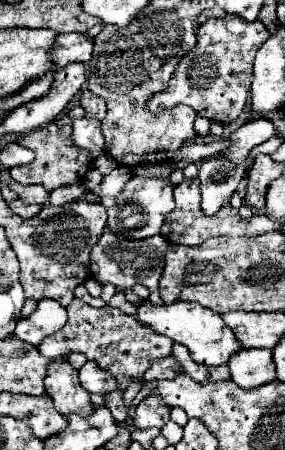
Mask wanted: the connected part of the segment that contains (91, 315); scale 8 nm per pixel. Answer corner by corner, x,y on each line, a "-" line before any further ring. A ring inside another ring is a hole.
74,298
74,302
66,310
68,310
66,326
60,332
50,334
40,342
40,346
38,346
40,354
46,358
60,358
60,356
68,356
72,352
80,352
88,360
94,360
98,366
102,366
102,370
114,374
114,380
118,382
118,390
114,390
114,394
106,394
104,400
106,400
106,406
112,410
112,416
118,422
126,422
128,408
126,408
124,396
122,396
124,390
130,386
132,380
142,382
142,374
150,368
152,360
168,358
172,354
174,342
170,342
170,338
160,336
160,334
152,332
150,328
138,324
134,318
130,318
128,314
124,314
112,306
92,308
86,302

